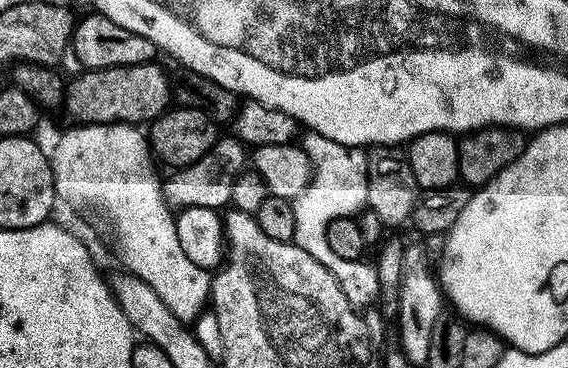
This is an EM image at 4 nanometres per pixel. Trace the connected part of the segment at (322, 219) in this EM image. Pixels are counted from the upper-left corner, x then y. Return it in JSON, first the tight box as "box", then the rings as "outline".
{"box":[292,134,369,233],"outline":[[[306,134],[305,153],[313,167],[310,185],[299,198],[292,200],[298,232],[325,233],[333,221],[354,219],[369,206],[369,157],[362,148],[339,145],[322,135]]]}

